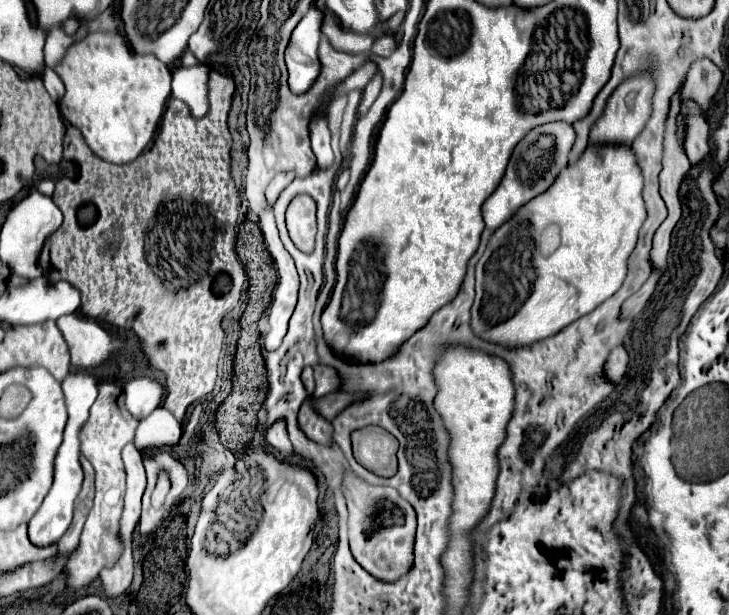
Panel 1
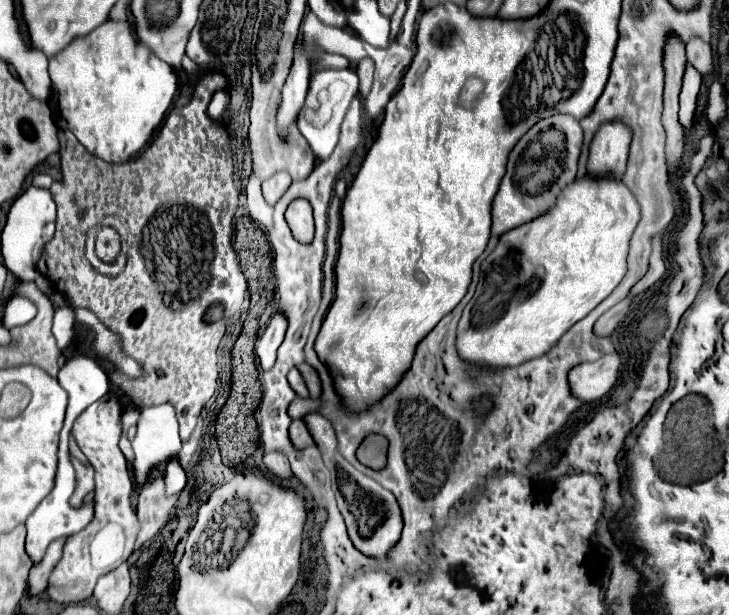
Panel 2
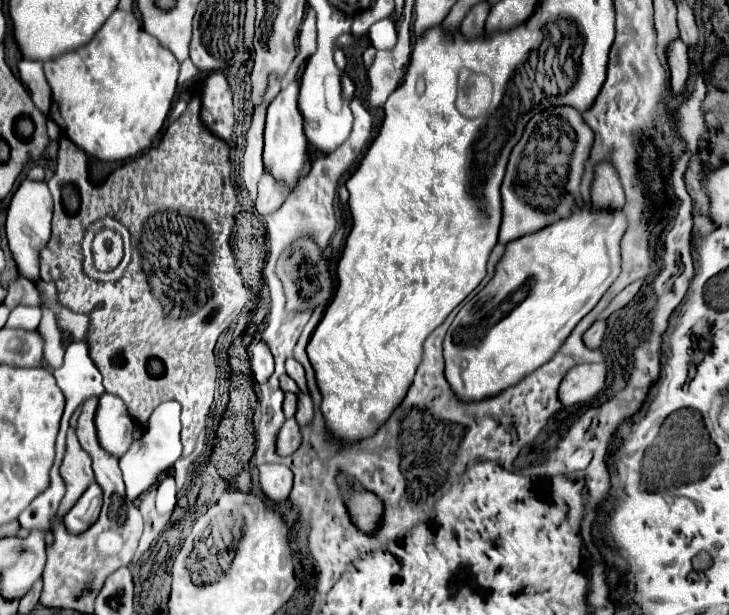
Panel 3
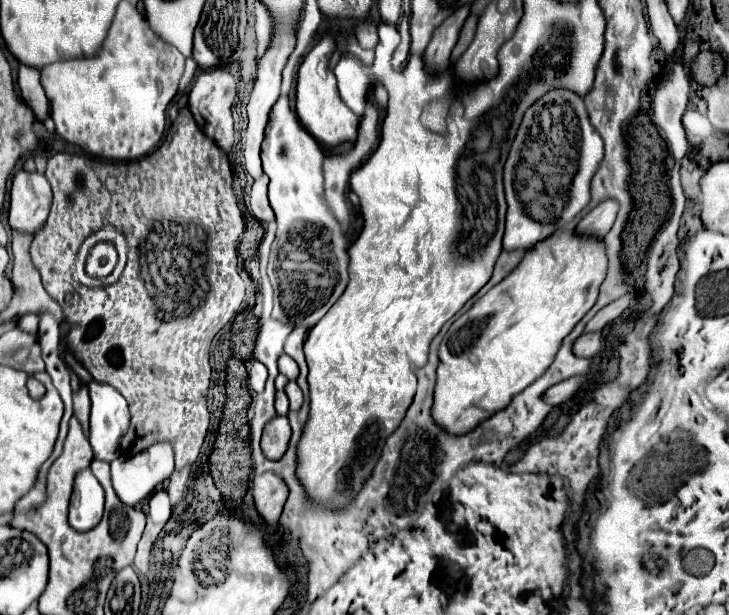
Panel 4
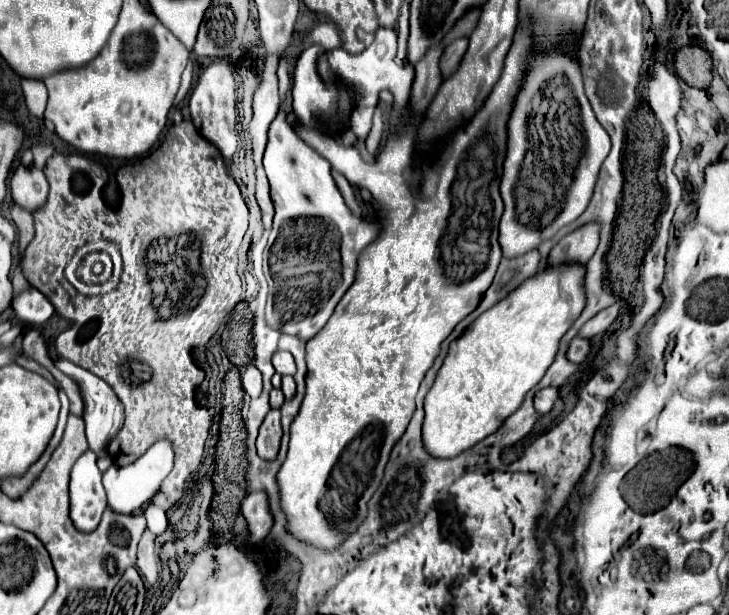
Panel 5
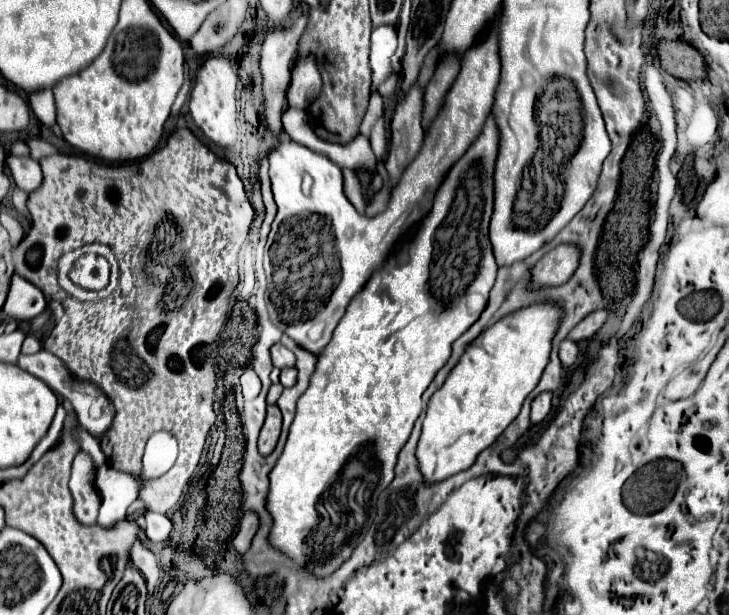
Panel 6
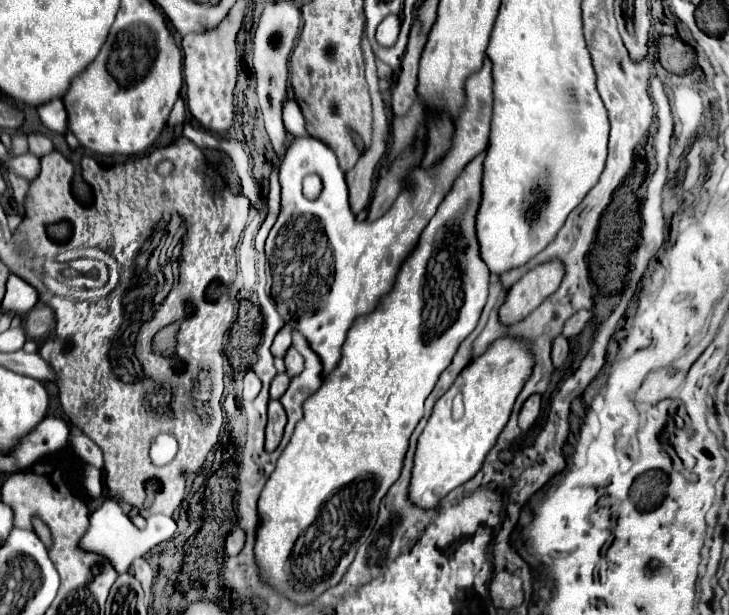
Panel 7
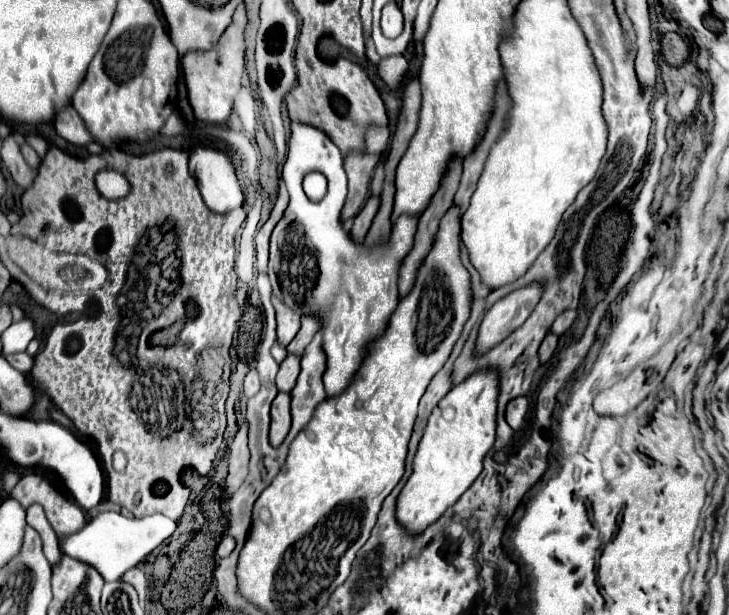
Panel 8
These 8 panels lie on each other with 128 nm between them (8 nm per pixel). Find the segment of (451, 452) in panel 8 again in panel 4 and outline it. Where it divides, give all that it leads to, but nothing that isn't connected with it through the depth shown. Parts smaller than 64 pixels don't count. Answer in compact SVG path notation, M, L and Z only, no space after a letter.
M562 230L560 234L534 244L502 282L498 282L492 290L478 298L468 312L452 322L442 338L438 382L434 390L434 420L448 432L470 432L482 420L504 408L514 394L530 386L532 380L552 364L564 336L570 334L584 314L596 304L606 272L608 256L604 238L586 240L586 236L574 236L574 230Z

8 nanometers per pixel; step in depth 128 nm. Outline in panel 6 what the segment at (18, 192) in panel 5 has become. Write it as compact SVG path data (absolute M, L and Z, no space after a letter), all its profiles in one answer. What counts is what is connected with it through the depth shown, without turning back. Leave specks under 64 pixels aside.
M8 156L8 166L12 172L12 178L20 190L26 194L34 192L42 184L42 170L40 164L34 162L32 158L18 158L18 156Z

